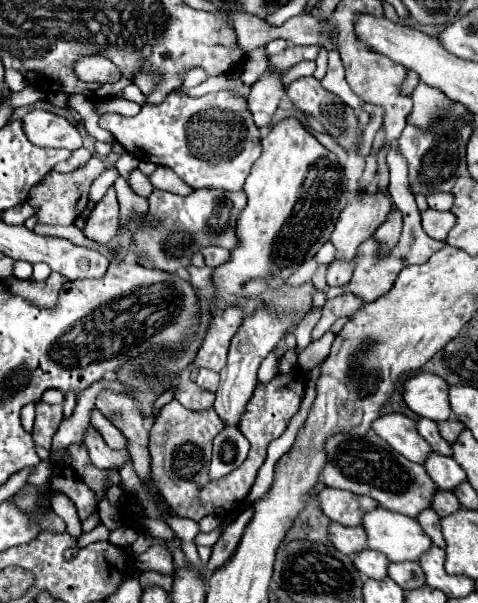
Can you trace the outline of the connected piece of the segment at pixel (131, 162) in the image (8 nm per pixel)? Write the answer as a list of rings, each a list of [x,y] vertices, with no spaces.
[[[124,152],[124,154],[120,154],[120,158],[116,160],[116,170],[120,172],[120,176],[128,176],[130,174],[130,170],[132,168],[136,168],[138,166],[138,160],[136,160],[136,156],[132,156],[132,154],[128,154],[128,152]]]

